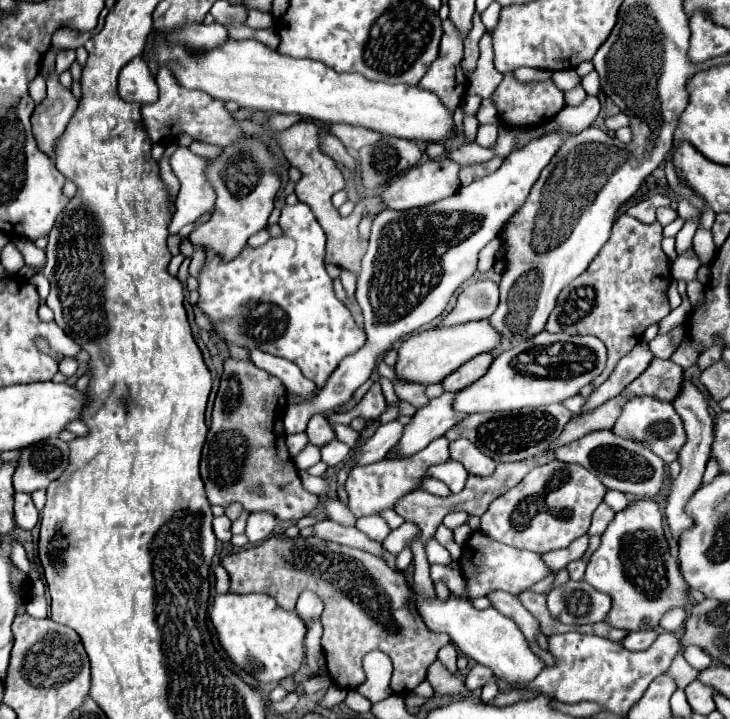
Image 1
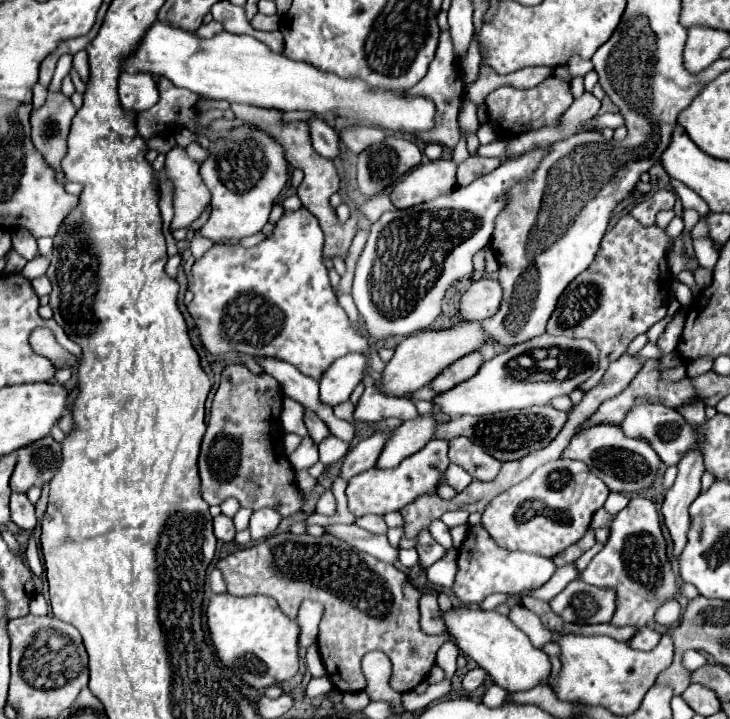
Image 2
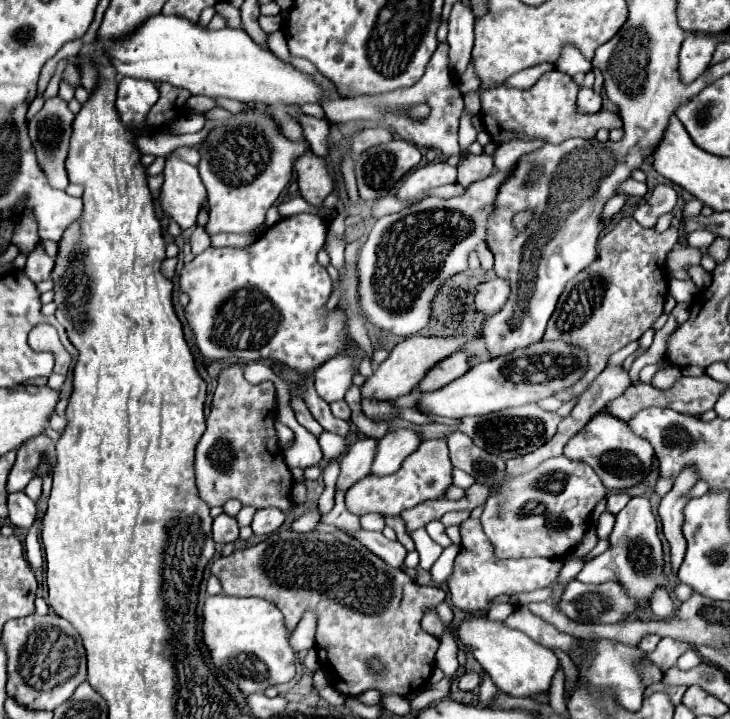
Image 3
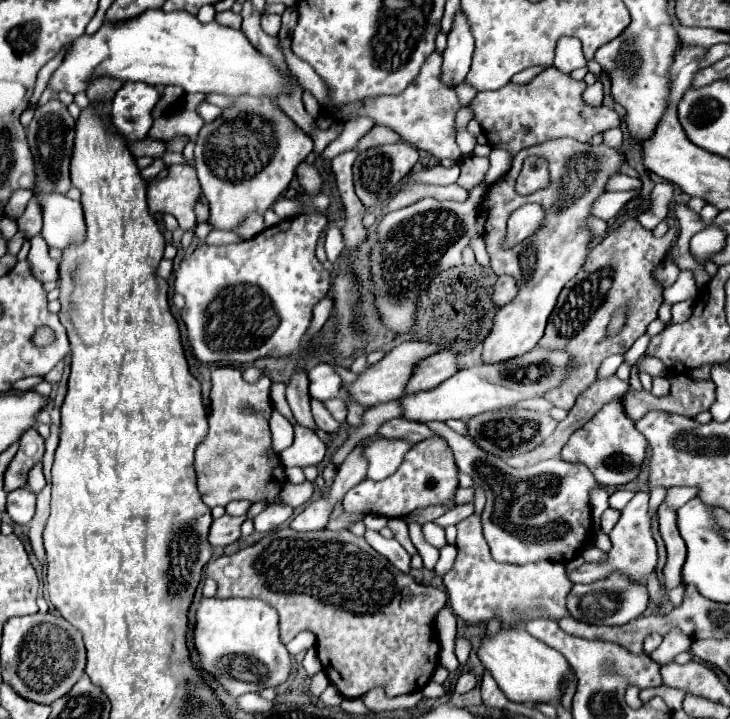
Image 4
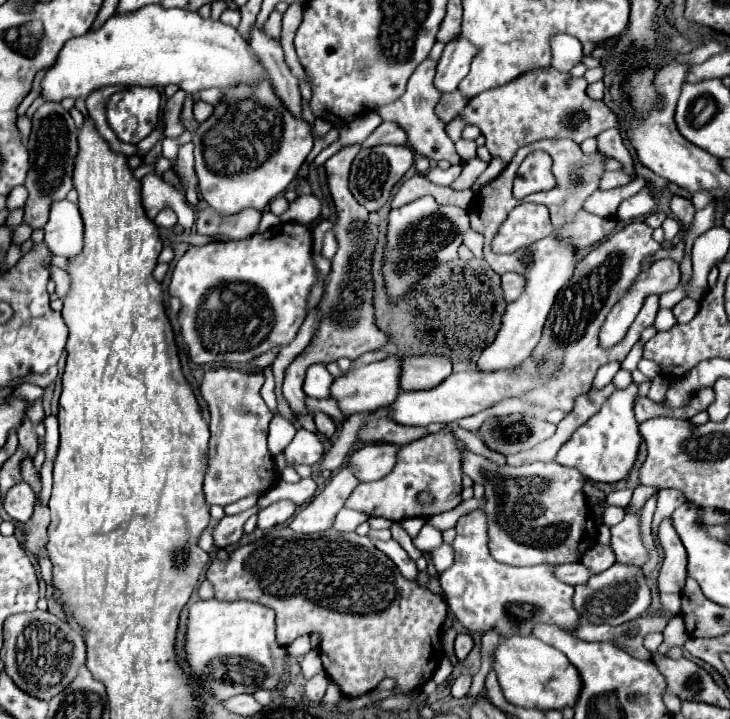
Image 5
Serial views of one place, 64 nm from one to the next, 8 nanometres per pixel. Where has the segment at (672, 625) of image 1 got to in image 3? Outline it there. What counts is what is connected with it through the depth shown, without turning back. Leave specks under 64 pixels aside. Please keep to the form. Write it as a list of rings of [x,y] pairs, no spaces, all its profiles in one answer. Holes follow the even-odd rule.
[[[658,588],[651,596],[650,608],[657,619],[671,618],[676,612],[677,606],[666,592],[665,589]]]

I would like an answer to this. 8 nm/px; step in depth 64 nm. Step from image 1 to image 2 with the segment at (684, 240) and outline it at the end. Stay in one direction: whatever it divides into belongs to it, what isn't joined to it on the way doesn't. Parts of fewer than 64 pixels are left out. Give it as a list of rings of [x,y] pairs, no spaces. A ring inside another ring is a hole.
[[[688,208],[684,214],[682,214],[682,218],[684,218],[684,230],[682,230],[682,234],[680,234],[680,238],[686,238],[686,236],[690,236],[690,232],[692,232],[692,228],[698,224],[698,220],[700,220],[700,216],[698,216],[698,212],[696,210],[692,210],[692,208]]]

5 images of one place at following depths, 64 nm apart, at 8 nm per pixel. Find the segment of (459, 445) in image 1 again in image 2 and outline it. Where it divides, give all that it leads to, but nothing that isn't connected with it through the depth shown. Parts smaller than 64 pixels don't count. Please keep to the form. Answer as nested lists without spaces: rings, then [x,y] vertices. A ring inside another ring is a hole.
[[[462,436],[450,440],[448,458],[450,462],[462,466],[476,480],[494,480],[502,466],[496,458],[488,456],[480,446]]]

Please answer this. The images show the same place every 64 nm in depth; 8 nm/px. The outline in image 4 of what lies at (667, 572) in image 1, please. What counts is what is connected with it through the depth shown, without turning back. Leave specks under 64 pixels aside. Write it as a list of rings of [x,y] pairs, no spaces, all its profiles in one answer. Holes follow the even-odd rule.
[[[636,492],[634,494],[634,498],[622,508],[620,520],[610,532],[612,548],[608,550],[606,558],[602,562],[592,562],[592,564],[586,562],[586,564],[582,564],[578,570],[568,574],[570,582],[588,584],[588,582],[604,580],[612,572],[620,572],[620,574],[628,576],[632,582],[648,584],[648,578],[654,574],[654,570],[658,566],[658,546],[656,546],[656,540],[652,536],[652,518],[648,514],[648,498],[650,496],[646,492]],[[644,546],[646,546],[646,554],[644,554]]]

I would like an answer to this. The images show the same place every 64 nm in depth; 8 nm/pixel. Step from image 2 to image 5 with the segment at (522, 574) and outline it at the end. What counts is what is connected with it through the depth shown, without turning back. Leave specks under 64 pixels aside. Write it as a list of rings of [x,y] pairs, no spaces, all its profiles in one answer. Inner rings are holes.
[[[474,510],[456,524],[454,540],[454,564],[440,574],[440,584],[446,596],[446,602],[454,618],[472,632],[486,632],[498,628],[504,636],[532,634],[532,626],[538,622],[556,624],[572,632],[578,624],[578,614],[572,608],[574,588],[556,580],[556,566],[540,564],[516,568],[496,562],[488,552],[488,534],[486,534],[486,514]]]

